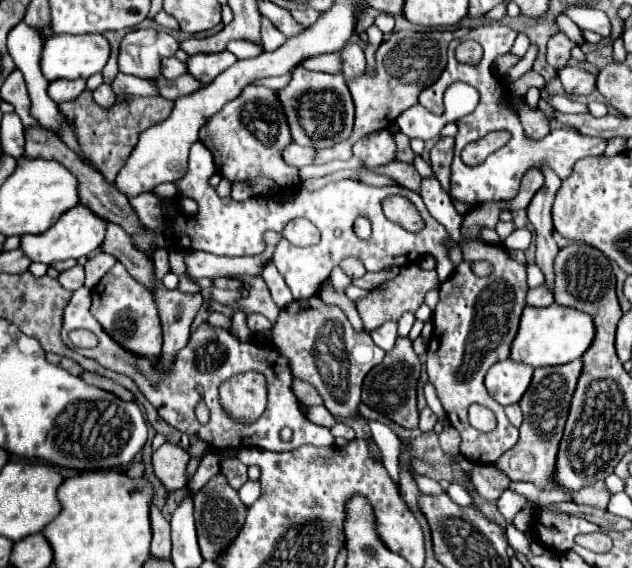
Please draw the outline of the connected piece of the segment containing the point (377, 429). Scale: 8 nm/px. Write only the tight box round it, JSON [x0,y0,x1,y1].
[368,421,402,485]

